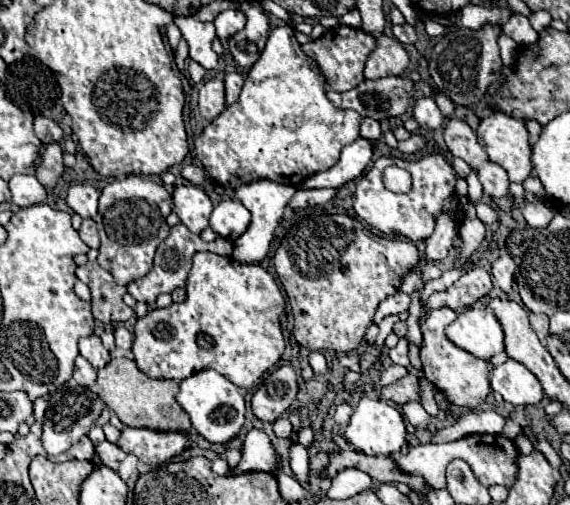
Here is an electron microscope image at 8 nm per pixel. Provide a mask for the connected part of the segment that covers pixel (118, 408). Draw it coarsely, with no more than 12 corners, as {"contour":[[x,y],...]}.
{"contour":[[134,360],[97,373],[106,406],[132,428],[192,430],[176,380]]}

